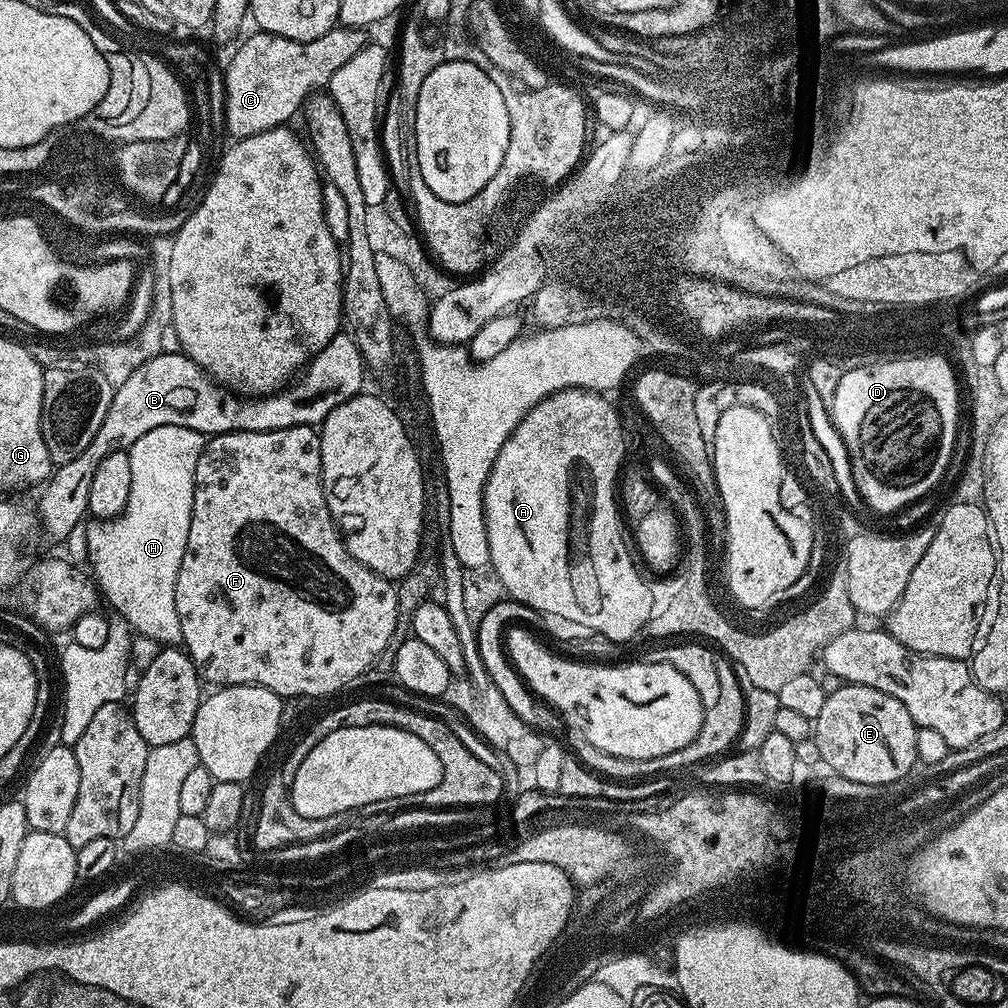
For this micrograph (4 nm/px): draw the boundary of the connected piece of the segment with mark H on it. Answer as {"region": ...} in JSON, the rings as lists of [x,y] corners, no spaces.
{"region":[[[158,426],[142,434],[142,438],[138,438],[138,442],[134,442],[126,452],[130,458],[130,498],[123,514],[113,520],[87,525],[87,563],[92,564],[91,575],[106,604],[113,608],[113,613],[127,620],[133,633],[141,632],[148,640],[164,640],[160,642],[172,646],[179,645],[182,641],[182,626],[178,622],[178,610],[174,606],[174,590],[186,542],[190,538],[196,467],[205,443],[203,432],[195,432],[186,426]]]}

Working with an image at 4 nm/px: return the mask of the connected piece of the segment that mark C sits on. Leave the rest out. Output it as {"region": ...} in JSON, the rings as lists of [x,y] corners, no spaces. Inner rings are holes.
{"region":[[[343,26],[306,41],[259,30],[253,33],[237,48],[228,68],[223,69],[224,128],[236,140],[287,125],[305,101],[317,90],[327,89],[332,75],[368,43],[365,29]]]}

